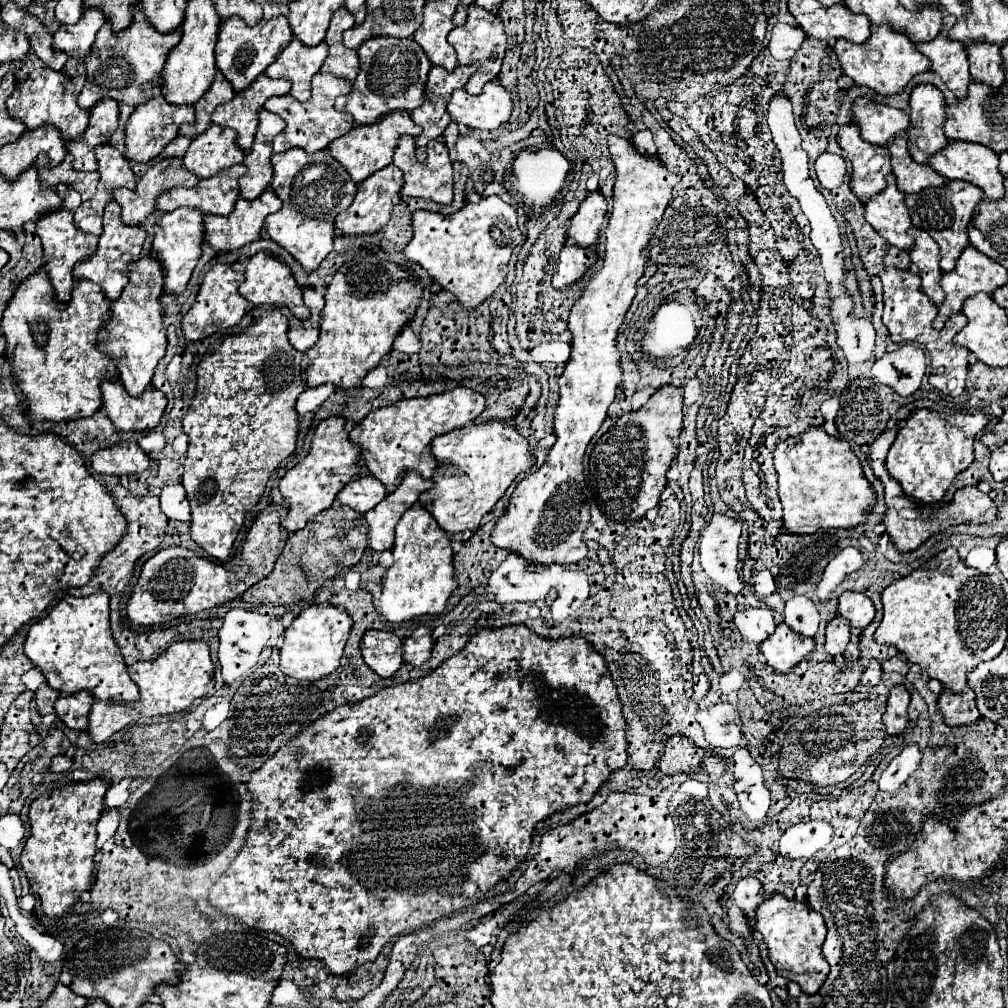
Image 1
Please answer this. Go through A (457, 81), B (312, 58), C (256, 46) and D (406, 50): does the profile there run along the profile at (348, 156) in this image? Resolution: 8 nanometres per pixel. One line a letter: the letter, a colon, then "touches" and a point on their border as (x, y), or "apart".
A: touches (417, 124)
B: apart
C: apart
D: touches (382, 116)

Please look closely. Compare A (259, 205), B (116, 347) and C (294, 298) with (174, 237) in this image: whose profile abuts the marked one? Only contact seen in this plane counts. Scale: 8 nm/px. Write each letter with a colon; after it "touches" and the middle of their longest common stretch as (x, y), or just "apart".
A: touches (204, 228)
B: touches (163, 270)
C: apart

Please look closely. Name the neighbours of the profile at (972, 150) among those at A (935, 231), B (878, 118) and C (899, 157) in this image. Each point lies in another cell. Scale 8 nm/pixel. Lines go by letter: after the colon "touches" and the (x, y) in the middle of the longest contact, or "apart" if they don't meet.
A: touches (970, 183)
B: apart
C: touches (936, 171)

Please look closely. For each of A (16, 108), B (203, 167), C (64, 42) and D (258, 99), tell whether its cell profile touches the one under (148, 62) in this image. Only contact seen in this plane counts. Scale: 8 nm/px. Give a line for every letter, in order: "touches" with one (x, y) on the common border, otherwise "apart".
A: touches (81, 89)
B: apart
C: touches (94, 40)
D: apart

